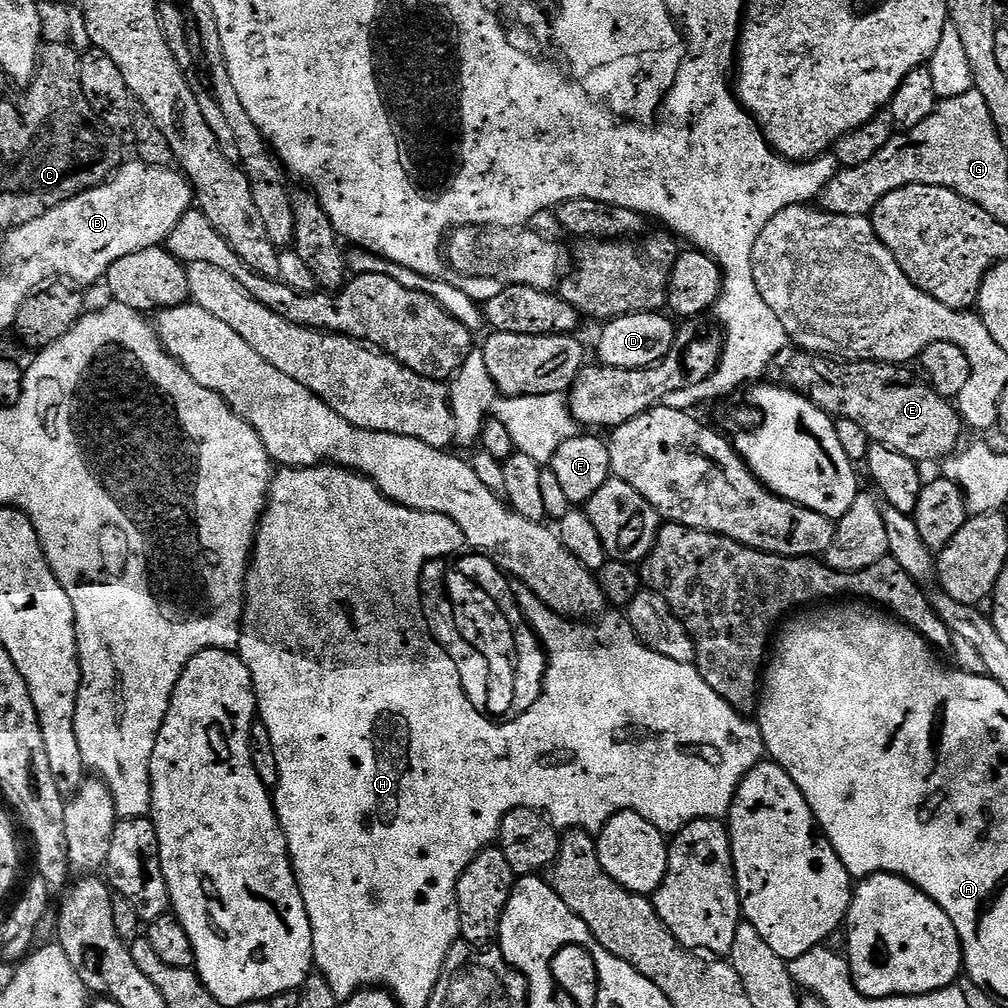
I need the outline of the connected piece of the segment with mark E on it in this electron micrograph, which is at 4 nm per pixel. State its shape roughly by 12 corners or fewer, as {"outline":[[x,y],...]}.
{"outline":[[803,350],[779,383],[871,443],[943,461],[966,425],[927,383]]}

